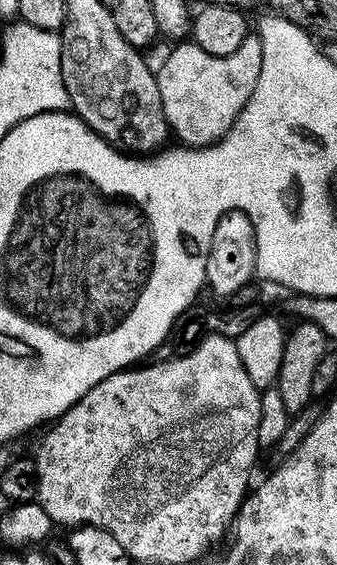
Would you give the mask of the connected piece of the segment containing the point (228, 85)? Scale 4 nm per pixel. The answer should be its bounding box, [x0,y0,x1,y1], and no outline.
[156,34,262,148]

